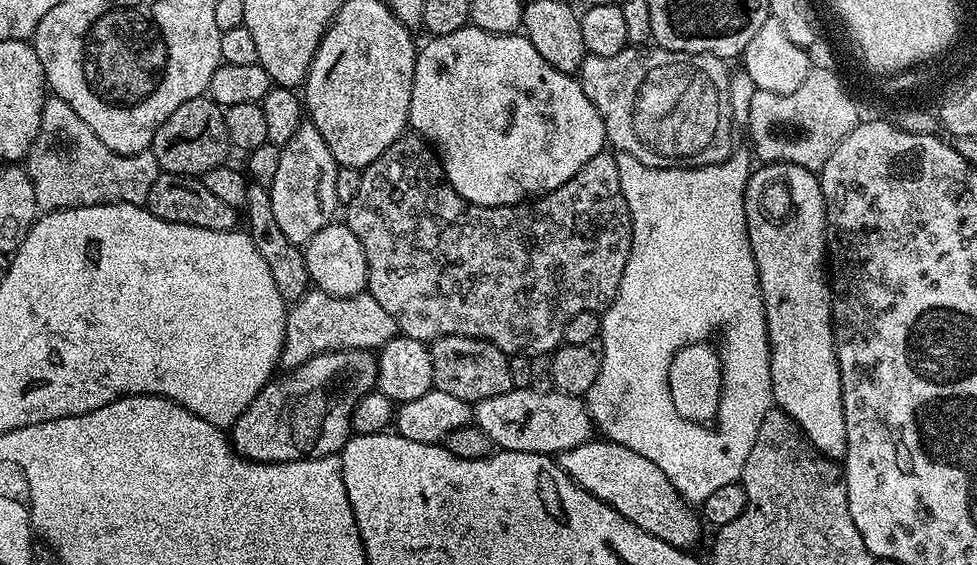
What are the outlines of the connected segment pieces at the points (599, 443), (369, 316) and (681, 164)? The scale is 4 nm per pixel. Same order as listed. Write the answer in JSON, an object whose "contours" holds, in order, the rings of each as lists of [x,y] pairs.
{"contours":[[[[593,438],[582,446],[574,446],[574,450],[559,453],[558,463],[582,490],[618,510],[618,514],[634,522],[638,530],[646,530],[646,534],[654,534],[654,538],[662,538],[662,542],[675,548],[695,549],[700,540],[701,517],[697,509],[674,490],[674,482],[670,482],[650,458],[642,458],[642,454],[613,440]]],[[[319,290],[305,292],[301,300],[295,301],[287,309],[284,317],[284,345],[280,351],[281,369],[287,370],[302,366],[310,357],[323,352],[341,352],[342,350],[379,350],[386,342],[398,335],[394,318],[374,298],[362,291],[356,296],[331,296]]],[[[629,46],[610,58],[585,55],[578,79],[586,98],[594,102],[602,118],[605,141],[616,152],[630,154],[651,168],[698,170],[722,162],[734,150],[728,67],[725,61],[710,54],[671,52],[659,46]]]]}

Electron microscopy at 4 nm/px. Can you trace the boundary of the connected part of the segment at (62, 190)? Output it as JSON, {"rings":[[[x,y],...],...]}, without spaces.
{"rings":[[[53,95],[42,106],[42,122],[27,154],[26,167],[30,182],[34,182],[37,209],[44,212],[99,204],[144,206],[148,203],[150,186],[154,186],[161,174],[151,150],[129,156],[110,150],[62,98]]]}

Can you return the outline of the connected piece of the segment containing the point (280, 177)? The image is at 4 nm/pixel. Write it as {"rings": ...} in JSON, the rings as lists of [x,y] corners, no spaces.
{"rings":[[[301,122],[298,130],[294,130],[294,138],[281,147],[274,182],[267,185],[268,197],[278,230],[297,246],[311,245],[314,234],[337,219],[338,194],[334,190],[337,167],[330,146],[326,146],[311,122]]]}

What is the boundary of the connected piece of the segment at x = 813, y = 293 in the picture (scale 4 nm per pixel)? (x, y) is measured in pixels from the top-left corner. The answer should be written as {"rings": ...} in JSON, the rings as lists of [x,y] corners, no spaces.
{"rings":[[[761,163],[744,191],[746,230],[760,275],[760,293],[768,327],[770,382],[775,407],[804,431],[805,438],[829,460],[843,461],[846,422],[842,406],[842,378],[832,333],[832,289],[826,275],[826,221],[819,175],[793,164]]]}

